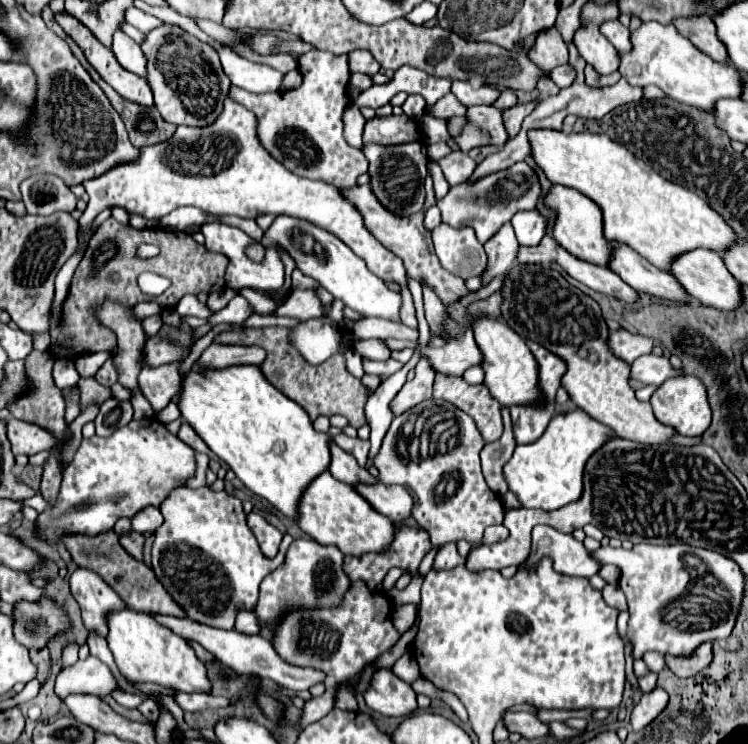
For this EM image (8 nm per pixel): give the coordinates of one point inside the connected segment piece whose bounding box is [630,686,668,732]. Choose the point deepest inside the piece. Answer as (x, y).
(651, 703)

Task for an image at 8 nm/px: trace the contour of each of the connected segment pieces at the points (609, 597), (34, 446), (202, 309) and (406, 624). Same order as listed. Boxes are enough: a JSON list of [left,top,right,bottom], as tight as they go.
[[602,584,628,612],[8,418,58,456],[176,294,214,318],[392,604,416,632]]

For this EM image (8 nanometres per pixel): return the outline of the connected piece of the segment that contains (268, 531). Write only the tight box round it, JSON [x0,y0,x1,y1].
[248,512,282,558]

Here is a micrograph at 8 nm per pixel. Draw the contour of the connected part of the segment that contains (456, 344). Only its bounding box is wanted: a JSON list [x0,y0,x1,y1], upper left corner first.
[420,324,482,376]

